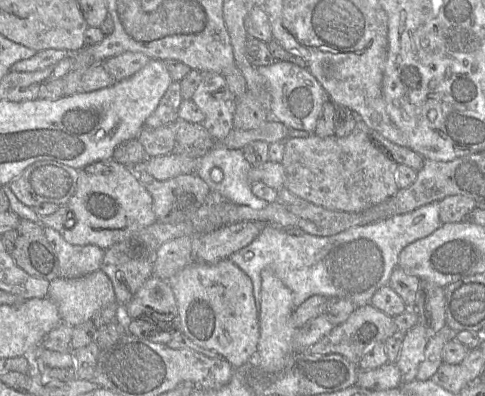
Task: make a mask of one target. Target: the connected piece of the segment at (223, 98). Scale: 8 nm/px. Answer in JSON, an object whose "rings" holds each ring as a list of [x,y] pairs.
{"rings":[[[210,71],[202,72],[201,82],[191,100],[203,112],[205,119],[202,124],[215,141],[221,141],[233,129],[236,99],[229,90],[224,75]]]}

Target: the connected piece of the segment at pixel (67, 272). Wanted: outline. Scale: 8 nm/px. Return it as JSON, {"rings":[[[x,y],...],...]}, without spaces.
{"rings":[[[44,227],[44,233],[58,258],[60,277],[79,278],[100,269],[105,250],[96,245],[72,245],[51,227]]]}

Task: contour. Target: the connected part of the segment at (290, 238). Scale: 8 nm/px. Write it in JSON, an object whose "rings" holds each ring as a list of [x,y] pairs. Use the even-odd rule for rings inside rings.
{"rings":[[[439,201],[375,223],[351,227],[332,236],[306,233],[296,236],[276,225],[267,224],[250,244],[233,253],[229,259],[251,279],[258,313],[261,302],[261,272],[264,269],[270,269],[292,291],[295,308],[313,295],[345,298],[360,307],[370,304],[374,293],[389,285],[403,248],[429,236],[442,224]]]}

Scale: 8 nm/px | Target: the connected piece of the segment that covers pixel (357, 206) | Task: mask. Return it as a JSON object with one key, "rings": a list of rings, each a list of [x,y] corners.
{"rings":[[[358,120],[354,130],[346,137],[336,135],[319,137],[310,134],[307,137],[288,137],[281,164],[285,172],[285,187],[294,195],[312,204],[328,210],[362,212],[382,203],[396,194],[399,187],[396,182],[397,164],[383,146],[377,146],[370,139],[370,128],[363,120]]]}

